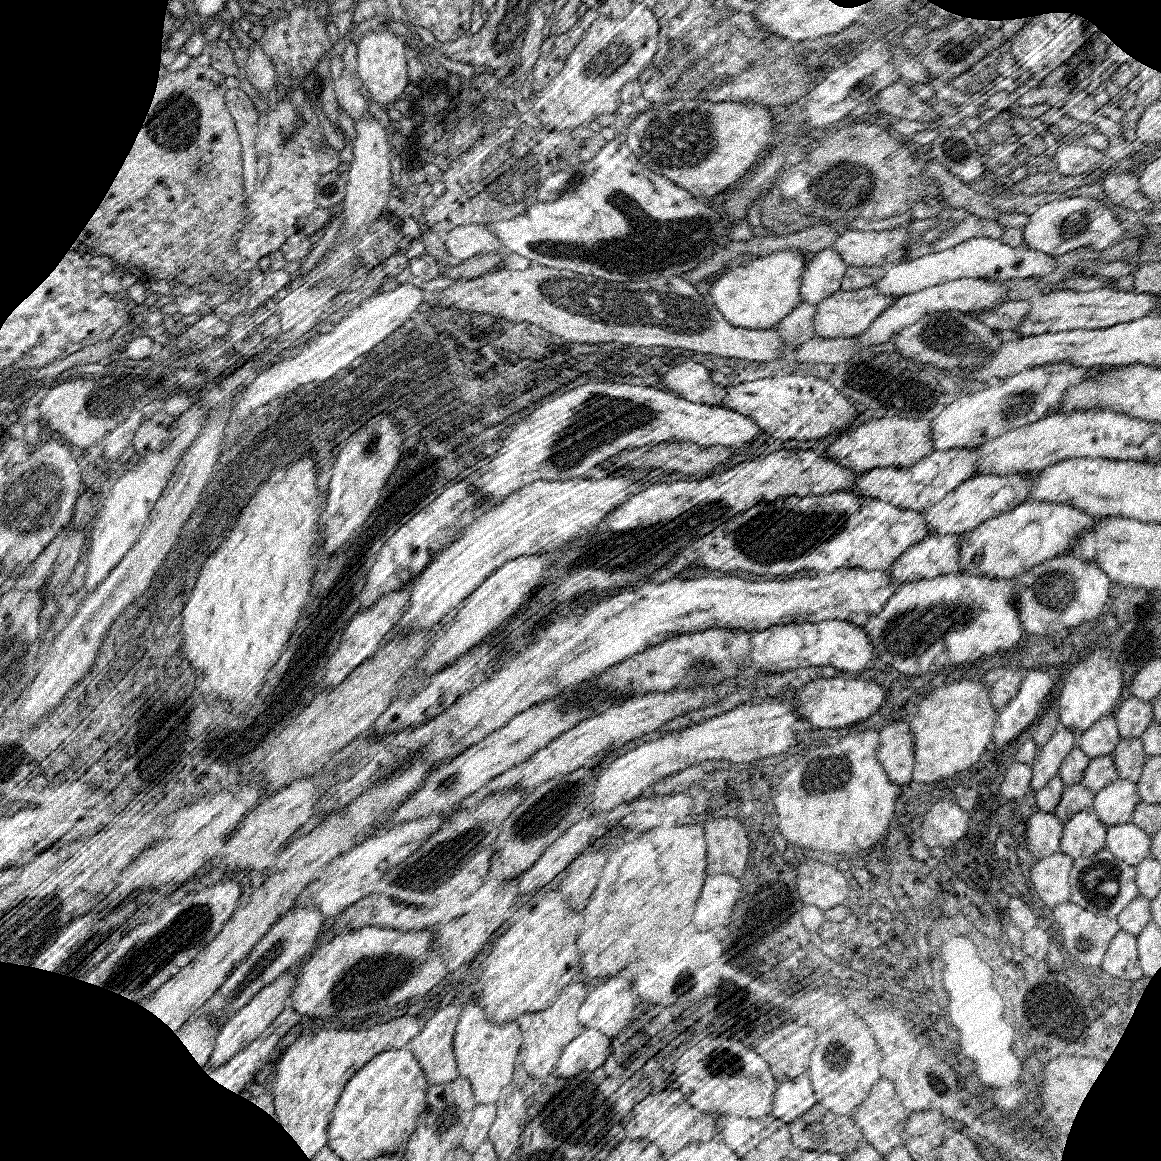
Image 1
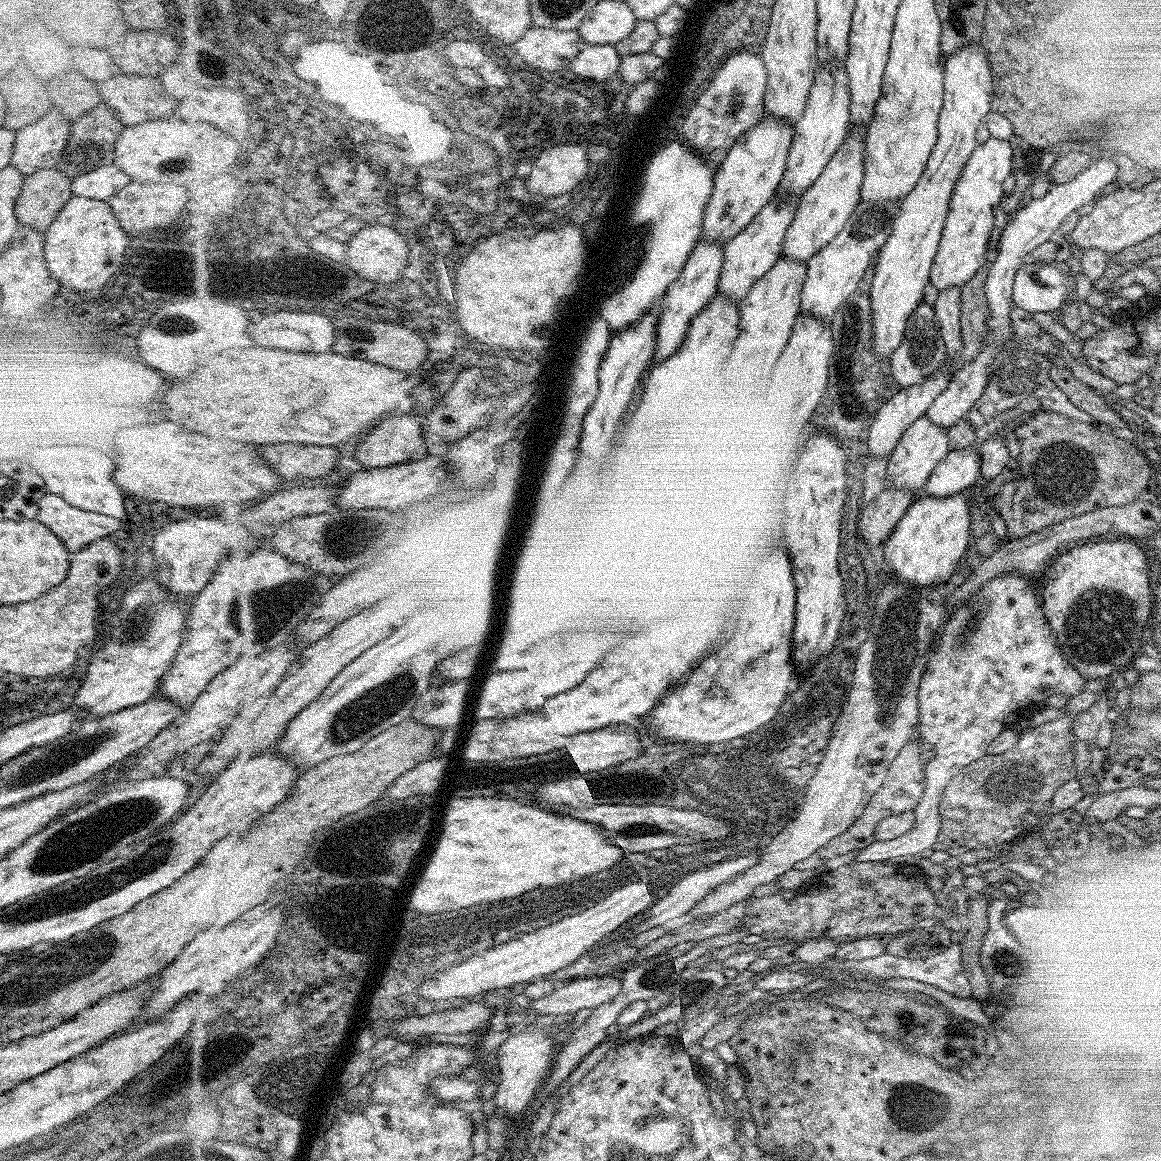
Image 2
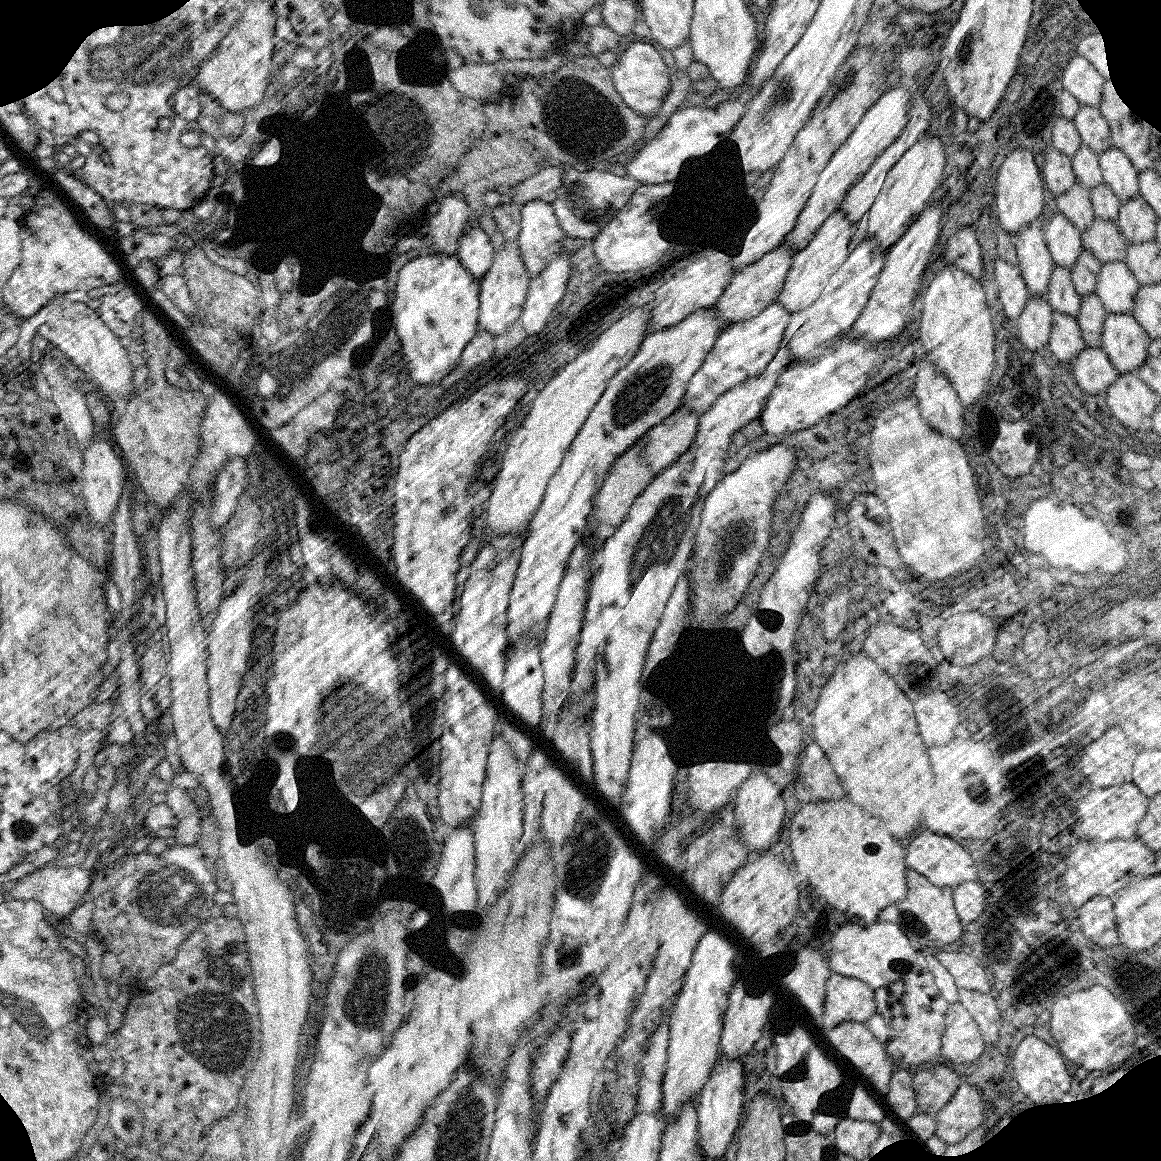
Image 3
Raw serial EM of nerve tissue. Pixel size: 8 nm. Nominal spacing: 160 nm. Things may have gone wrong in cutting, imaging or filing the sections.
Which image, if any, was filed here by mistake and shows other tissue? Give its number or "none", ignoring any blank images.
none

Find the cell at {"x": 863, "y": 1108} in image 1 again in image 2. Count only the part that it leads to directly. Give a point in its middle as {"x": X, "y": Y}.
{"x": 133, "y": 99}

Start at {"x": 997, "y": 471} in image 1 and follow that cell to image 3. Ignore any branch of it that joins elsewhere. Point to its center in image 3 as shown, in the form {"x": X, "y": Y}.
{"x": 753, "y": 290}

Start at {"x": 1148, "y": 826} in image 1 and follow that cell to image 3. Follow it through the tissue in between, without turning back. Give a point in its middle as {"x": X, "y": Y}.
{"x": 1146, "y": 264}

